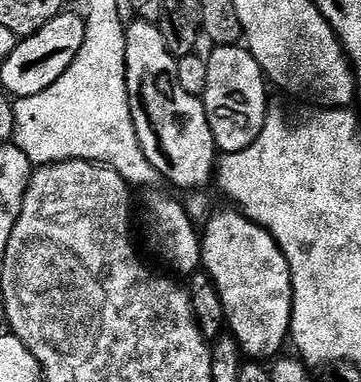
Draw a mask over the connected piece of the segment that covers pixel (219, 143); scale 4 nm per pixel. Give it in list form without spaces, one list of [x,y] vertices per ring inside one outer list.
[[[247,46],[212,47],[210,53],[212,55],[207,56],[206,93],[202,97],[206,117],[210,121],[210,133],[214,133],[217,148],[233,155],[246,149],[262,133],[270,106],[270,87],[264,70],[258,61],[254,61]]]

